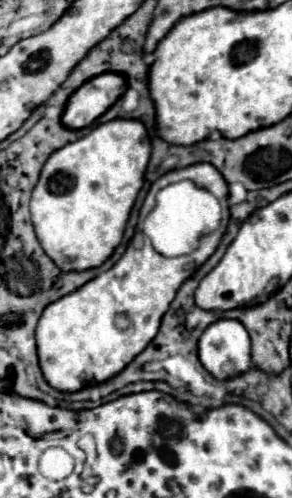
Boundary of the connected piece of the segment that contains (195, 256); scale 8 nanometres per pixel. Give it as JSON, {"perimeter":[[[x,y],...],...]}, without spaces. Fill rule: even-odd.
{"perimeter":[[[206,162],[192,164],[186,168],[178,168],[174,172],[166,172],[166,176],[160,176],[152,184],[140,208],[140,216],[138,216],[140,222],[136,234],[130,240],[122,258],[108,272],[102,272],[94,280],[90,280],[88,284],[78,288],[78,292],[72,292],[70,296],[64,296],[54,304],[48,304],[46,312],[42,312],[36,326],[36,350],[38,350],[38,360],[44,380],[60,392],[76,392],[86,386],[102,384],[114,378],[116,374],[120,374],[152,342],[152,338],[158,332],[160,320],[168,310],[170,302],[174,300],[182,282],[188,280],[214,254],[222,234],[226,232],[228,218],[230,218],[228,184],[226,180],[222,180],[222,174],[212,164]],[[180,180],[192,180],[198,188],[204,188],[212,196],[216,196],[222,206],[222,220],[214,232],[200,238],[200,246],[192,254],[166,258],[158,254],[152,248],[150,240],[142,234],[142,220],[154,208],[156,192]]]}

